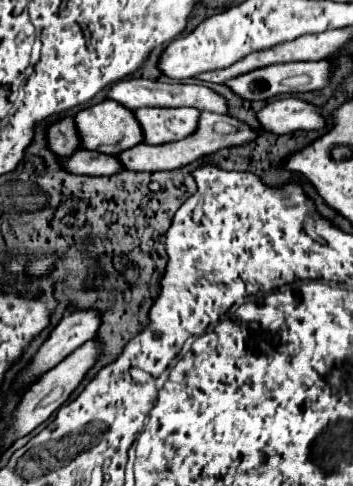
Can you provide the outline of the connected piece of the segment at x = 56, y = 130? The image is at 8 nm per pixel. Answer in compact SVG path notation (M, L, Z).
M65 116L47 128L47 148L57 156L71 156L79 148L79 136L73 118Z

